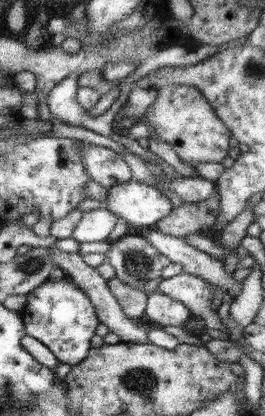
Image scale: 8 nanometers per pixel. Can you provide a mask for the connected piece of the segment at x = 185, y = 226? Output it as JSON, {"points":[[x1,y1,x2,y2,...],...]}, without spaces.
{"points":[[212,196,195,204,185,203,159,220,156,230,179,238,185,238,188,234,199,232,199,230,204,230,204,234,211,238,219,237,220,233,214,230,219,213,219,196]]}

